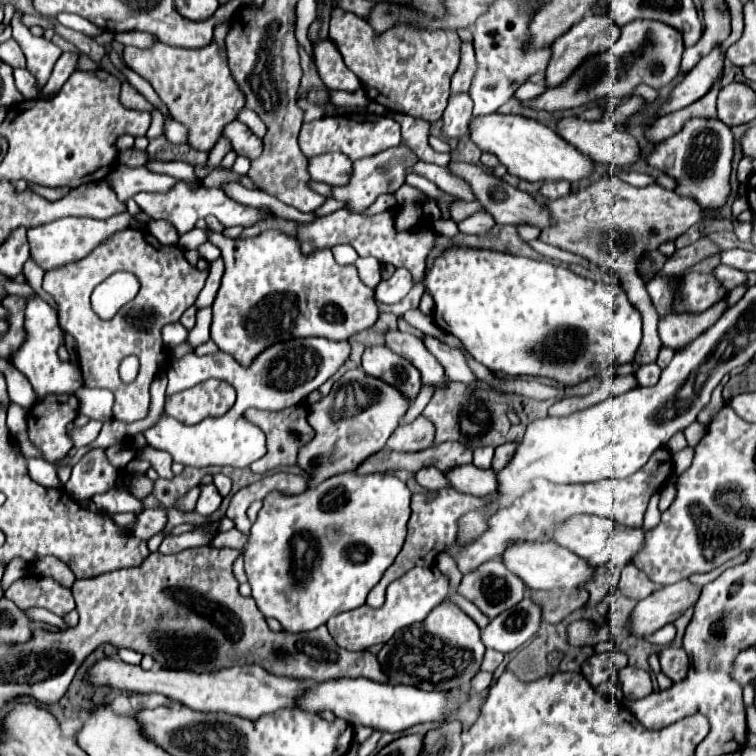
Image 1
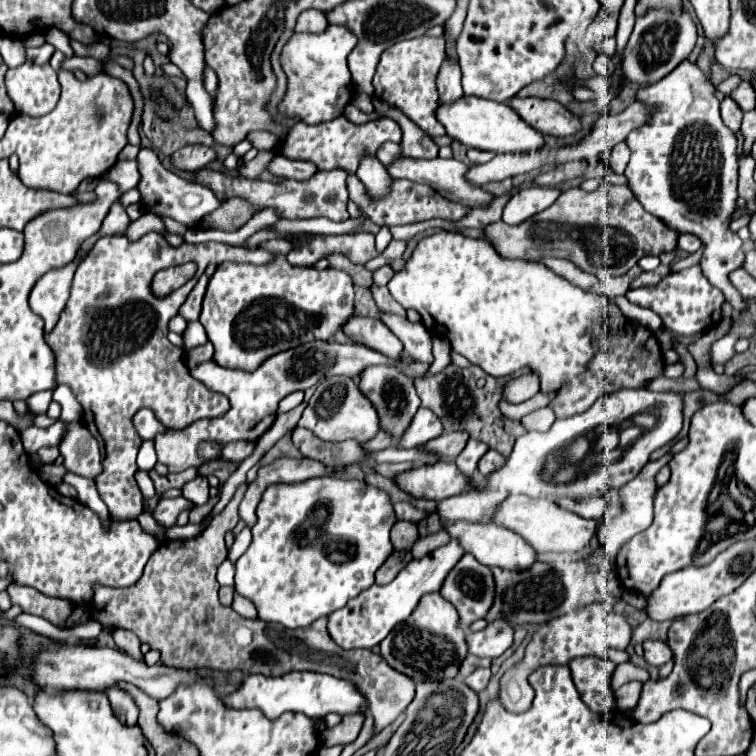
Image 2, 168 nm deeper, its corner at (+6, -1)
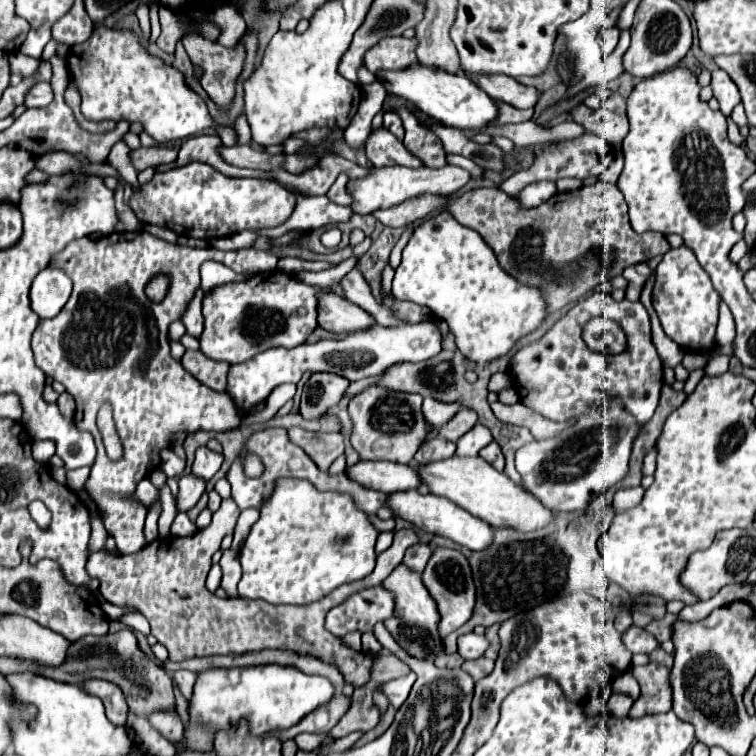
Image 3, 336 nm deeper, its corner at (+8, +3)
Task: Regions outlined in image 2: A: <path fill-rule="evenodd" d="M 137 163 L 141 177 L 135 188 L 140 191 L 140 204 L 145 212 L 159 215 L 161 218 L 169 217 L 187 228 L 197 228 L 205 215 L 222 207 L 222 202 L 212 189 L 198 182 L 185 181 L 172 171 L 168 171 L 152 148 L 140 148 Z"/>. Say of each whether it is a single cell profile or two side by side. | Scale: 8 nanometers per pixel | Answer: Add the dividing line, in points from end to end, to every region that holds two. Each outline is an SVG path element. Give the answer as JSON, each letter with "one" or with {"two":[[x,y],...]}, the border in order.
{"A":"one"}

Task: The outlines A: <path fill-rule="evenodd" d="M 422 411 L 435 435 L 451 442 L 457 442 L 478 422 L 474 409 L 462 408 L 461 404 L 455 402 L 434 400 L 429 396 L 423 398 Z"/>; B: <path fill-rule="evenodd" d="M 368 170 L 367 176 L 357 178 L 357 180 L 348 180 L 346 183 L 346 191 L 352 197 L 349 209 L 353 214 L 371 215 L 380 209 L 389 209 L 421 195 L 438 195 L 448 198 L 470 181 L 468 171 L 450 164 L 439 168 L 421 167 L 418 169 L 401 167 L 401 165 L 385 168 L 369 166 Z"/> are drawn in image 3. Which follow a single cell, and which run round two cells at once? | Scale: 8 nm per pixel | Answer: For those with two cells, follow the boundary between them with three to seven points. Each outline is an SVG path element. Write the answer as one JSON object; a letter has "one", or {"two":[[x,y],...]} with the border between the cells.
{"A":{"two":[[461,407],[448,420],[435,433]]},"B":"one"}

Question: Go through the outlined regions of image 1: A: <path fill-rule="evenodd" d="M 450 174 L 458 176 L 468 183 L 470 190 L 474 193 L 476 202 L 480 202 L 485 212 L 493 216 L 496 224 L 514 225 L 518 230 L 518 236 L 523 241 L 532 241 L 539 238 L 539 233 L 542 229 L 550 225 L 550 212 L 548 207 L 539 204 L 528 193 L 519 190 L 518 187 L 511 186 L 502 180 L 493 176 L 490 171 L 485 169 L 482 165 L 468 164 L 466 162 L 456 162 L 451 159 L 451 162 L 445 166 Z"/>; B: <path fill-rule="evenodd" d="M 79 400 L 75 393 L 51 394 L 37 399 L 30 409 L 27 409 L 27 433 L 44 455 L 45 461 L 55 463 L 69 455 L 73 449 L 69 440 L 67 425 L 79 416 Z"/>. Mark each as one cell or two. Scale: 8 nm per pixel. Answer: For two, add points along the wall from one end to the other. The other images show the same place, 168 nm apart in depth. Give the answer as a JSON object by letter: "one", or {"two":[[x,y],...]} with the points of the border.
{"A":{"two":[[515,226],[518,223],[529,222],[536,224],[541,229]]},"B":"one"}

